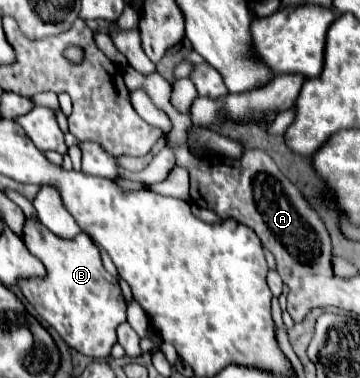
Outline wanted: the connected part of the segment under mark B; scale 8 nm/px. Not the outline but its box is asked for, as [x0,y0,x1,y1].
[17,217,127,359]

